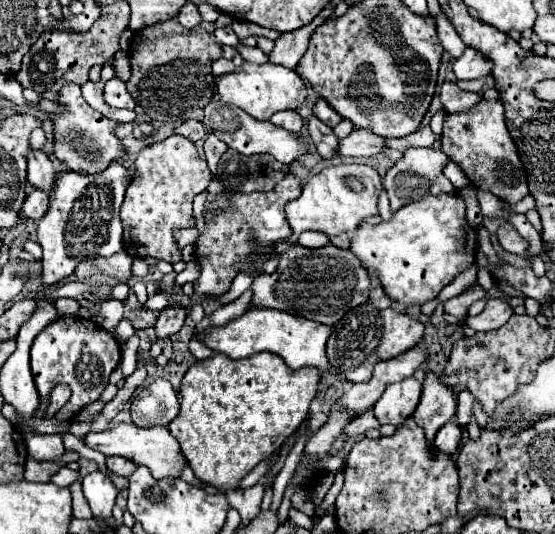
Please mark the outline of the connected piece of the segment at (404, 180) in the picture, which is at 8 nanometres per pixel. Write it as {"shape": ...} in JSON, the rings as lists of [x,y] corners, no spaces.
{"shape":[[[407,148],[403,152],[401,160],[397,160],[395,166],[385,174],[383,188],[389,194],[391,210],[395,212],[401,206],[405,206],[413,200],[421,200],[423,196],[429,196],[429,194],[451,194],[451,192],[455,192],[453,184],[443,174],[443,168],[447,162],[449,162],[449,156],[435,150],[435,148]]]}

